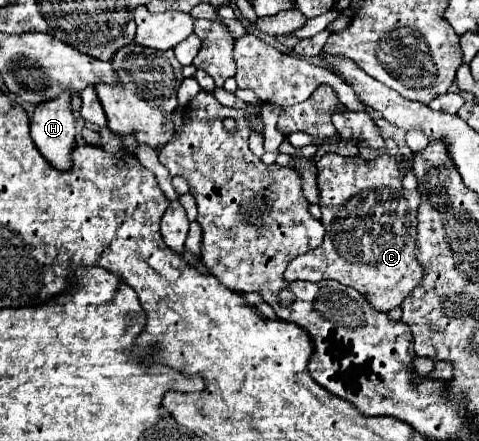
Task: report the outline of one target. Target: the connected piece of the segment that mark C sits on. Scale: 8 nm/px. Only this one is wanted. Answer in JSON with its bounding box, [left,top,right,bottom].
[284,154,422,312]

